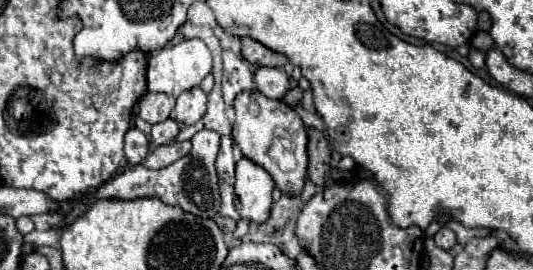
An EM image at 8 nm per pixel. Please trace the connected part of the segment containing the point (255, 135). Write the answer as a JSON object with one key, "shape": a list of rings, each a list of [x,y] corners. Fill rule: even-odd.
{"shape":[[[245,90],[243,94],[239,94],[233,108],[233,142],[241,148],[243,156],[265,168],[285,196],[299,196],[303,192],[307,176],[307,128],[299,114],[283,100],[271,100],[257,90]],[[253,102],[257,104],[257,110],[249,108]],[[275,138],[279,138],[279,156],[271,156]]]}

